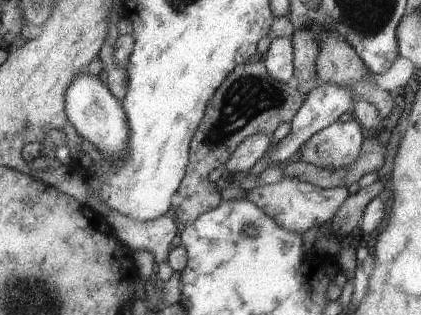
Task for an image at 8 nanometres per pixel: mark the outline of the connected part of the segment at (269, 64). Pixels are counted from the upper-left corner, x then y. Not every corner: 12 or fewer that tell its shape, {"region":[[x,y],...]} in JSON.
{"region":[[290,36],[271,39],[260,58],[279,82],[291,83]]}

